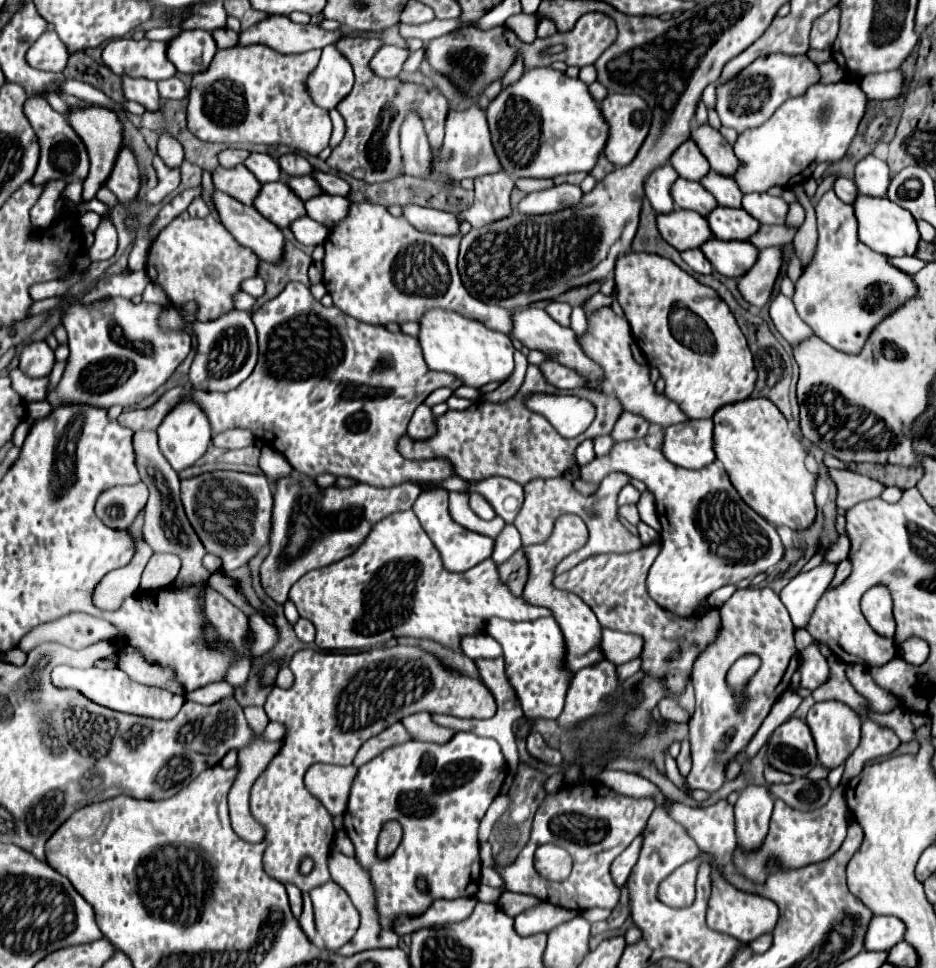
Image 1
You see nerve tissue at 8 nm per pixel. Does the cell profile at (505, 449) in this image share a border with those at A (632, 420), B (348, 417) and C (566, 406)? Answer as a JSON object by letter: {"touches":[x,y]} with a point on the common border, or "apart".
{"A":{"touches":[616,422]},"B":{"touches":[423,459]},"C":{"touches":[550,422]}}

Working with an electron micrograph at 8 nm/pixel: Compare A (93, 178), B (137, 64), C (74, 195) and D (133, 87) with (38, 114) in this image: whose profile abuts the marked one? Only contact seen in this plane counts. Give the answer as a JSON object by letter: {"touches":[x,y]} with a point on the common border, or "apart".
{"A":{"touches":[82,143]},"B":"apart","C":{"touches":[73,181]},"D":"apart"}

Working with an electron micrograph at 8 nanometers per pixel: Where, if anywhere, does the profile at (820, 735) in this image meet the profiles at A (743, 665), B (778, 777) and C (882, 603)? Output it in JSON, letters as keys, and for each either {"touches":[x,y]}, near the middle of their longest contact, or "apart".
{"A":"apart","B":"apart","C":"apart"}

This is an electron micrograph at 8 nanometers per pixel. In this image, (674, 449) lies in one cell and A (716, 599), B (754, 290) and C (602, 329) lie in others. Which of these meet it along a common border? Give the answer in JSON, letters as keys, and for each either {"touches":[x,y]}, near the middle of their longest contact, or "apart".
{"A":"apart","B":"apart","C":{"touches":[675,423]}}

